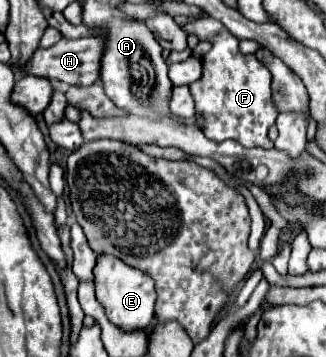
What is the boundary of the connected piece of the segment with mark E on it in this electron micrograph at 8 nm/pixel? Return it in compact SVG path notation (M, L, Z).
M98 255L94 275L96 275L96 297L102 303L106 317L116 327L120 327L122 331L144 331L150 327L154 319L154 301L156 301L152 277L110 255Z

